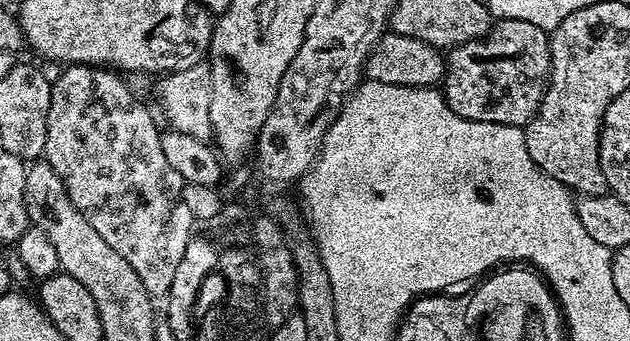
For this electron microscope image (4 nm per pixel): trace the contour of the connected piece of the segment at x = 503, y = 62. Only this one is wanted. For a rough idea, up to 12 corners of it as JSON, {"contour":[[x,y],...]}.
{"contour":[[498,20],[445,57],[468,121],[526,126],[549,83],[550,34]]}

